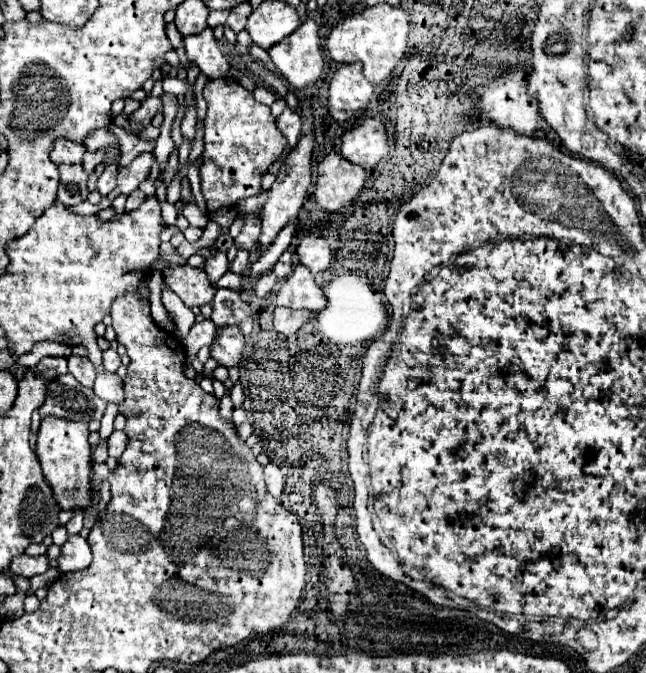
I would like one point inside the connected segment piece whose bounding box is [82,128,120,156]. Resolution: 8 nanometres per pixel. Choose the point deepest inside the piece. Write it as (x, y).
(100, 139)

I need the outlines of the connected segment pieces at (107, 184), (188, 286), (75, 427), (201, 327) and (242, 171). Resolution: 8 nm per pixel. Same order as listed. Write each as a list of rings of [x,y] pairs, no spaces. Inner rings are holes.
[[[110,164],[110,166],[106,166],[104,174],[98,178],[96,190],[98,190],[102,196],[108,196],[108,194],[116,188],[116,174],[118,174],[118,166],[116,166],[116,164]]]
[[[180,266],[180,268],[168,268],[162,272],[168,288],[188,306],[202,306],[206,302],[212,302],[214,288],[206,276],[206,272],[200,272],[192,266]]]
[[[48,416],[42,420],[38,432],[36,456],[60,510],[86,510],[92,496],[92,448],[88,444],[88,424]]]
[[[202,320],[202,322],[196,322],[188,336],[182,340],[184,344],[184,350],[186,350],[186,358],[188,360],[194,360],[196,358],[196,352],[202,348],[202,346],[212,346],[216,338],[216,326],[212,320]]]
[[[214,78],[204,86],[204,100],[208,112],[204,118],[204,162],[200,166],[202,196],[208,212],[218,208],[236,206],[248,196],[262,190],[262,176],[270,164],[280,160],[286,138],[270,114],[270,106],[254,100],[252,92],[244,90],[234,78]]]

